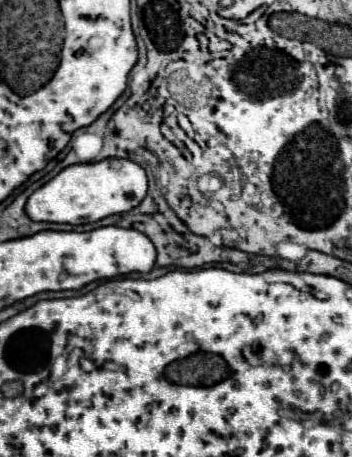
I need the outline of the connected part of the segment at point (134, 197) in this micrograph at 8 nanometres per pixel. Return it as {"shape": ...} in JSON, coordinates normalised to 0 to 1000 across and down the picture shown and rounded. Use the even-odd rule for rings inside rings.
{"shape":[[[304,346],[264,359],[207,359],[173,372],[145,398],[99,416],[71,464],[99,486],[185,486],[185,490],[264,490],[315,468],[349,468],[395,451],[418,425],[418,381],[378,350]]]}

